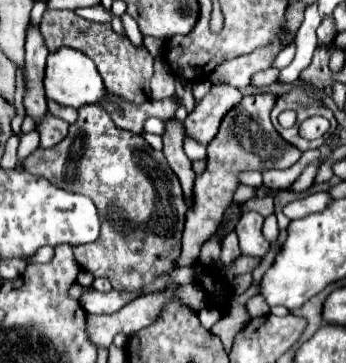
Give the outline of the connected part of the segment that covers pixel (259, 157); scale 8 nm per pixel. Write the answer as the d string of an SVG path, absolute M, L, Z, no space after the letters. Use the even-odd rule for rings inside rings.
M252 94L244 96L234 110L222 118L222 126L214 140L208 144L208 168L202 176L196 176L194 182L194 206L186 214L186 228L182 238L182 256L176 260L176 266L186 266L196 262L200 246L218 230L218 224L224 212L232 204L232 194L240 186L238 174L246 170L270 170L270 168L290 168L302 152L280 138L270 122L270 112L278 96L274 94Z

